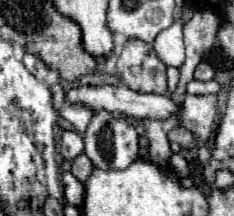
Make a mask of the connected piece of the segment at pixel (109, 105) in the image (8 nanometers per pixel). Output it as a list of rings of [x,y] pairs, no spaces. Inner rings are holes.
[[[121,80],[116,85],[106,86],[78,86],[78,88],[70,88],[66,92],[64,102],[68,106],[72,104],[82,104],[86,108],[90,108],[92,112],[100,112],[106,110],[110,114],[124,114],[128,118],[136,118],[136,120],[164,120],[168,118],[172,112],[176,112],[176,104],[168,98],[168,96],[160,96],[160,94],[144,94],[144,92],[136,92],[130,90]]]

